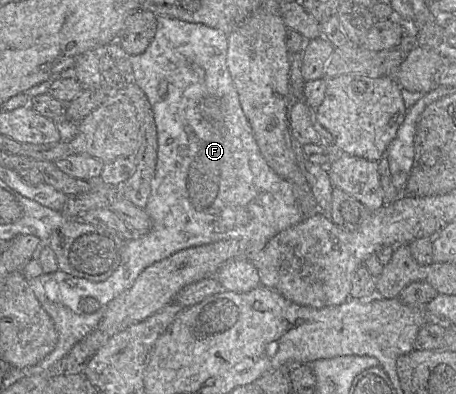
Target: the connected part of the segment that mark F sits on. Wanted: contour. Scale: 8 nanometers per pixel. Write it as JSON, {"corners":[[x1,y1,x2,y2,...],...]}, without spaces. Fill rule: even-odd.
{"corners":[[157,16,157,19,156,33,147,49,141,54,129,56,129,59,132,63,131,80,133,80,142,89,151,105,157,133,157,161,155,173,150,184,150,194,147,204,143,209,151,219,151,229,145,234,137,234,138,236,126,241,122,249,119,266,105,281,93,282,84,278,74,277,62,271,56,271,47,274,43,273,42,275,28,281,29,286,35,294,40,305,53,320,55,329,57,331,58,340,55,348,38,364,20,370,22,375,25,377,43,373,54,363,63,358,76,343,82,340,97,327,104,315,107,304,112,299,131,287,139,275,152,264,159,262,178,251,214,243,221,240,238,240,240,244,241,256,236,258,245,258,252,262,253,258,265,247,271,238,273,238,279,232,296,225,304,219,304,216,297,204,291,183,279,177,268,166,262,154,260,153,252,128,241,109,238,94,226,63,228,47,227,34,219,29,209,27,202,23,187,22,170,16]]}

